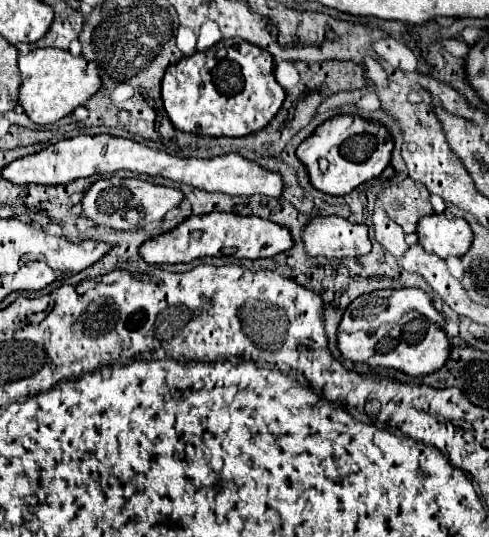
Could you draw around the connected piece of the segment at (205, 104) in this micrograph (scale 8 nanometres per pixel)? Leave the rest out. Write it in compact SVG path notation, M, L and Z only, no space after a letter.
M221 40L209 50L195 52L193 56L183 58L177 64L169 66L163 78L161 98L163 98L163 108L177 130L199 136L213 136L213 138L221 138L221 136L239 138L265 128L265 124L273 120L273 116L277 114L277 110L285 100L285 90L279 88L273 76L273 56L269 52L245 40Z

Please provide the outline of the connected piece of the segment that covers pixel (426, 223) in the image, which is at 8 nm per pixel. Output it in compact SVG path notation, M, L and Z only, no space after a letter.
M445 214L423 216L417 222L415 232L423 250L429 254L437 254L439 258L463 256L473 242L473 232L469 224L463 218L447 218Z

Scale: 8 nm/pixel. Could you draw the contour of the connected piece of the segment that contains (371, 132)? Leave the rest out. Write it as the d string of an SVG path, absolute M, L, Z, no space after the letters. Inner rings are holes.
M333 116L323 122L309 138L305 138L295 154L307 168L313 188L331 196L345 196L359 184L379 176L389 164L391 150L393 140L381 124L363 120L359 116ZM319 158L325 158L329 162L329 168L325 172L321 172L317 166Z

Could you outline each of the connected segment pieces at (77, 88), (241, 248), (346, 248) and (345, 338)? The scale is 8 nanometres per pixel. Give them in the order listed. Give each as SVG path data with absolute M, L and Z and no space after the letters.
M31 50L29 54L21 54L17 64L21 72L19 104L35 124L57 122L59 118L71 114L77 106L83 106L101 88L97 66L87 62L83 56L71 56L67 50Z
M211 212L203 216L189 216L179 226L175 226L169 232L163 232L151 240L147 240L139 254L147 264L179 264L179 262L191 262L197 258L207 256L219 256L221 248L237 248L237 260L257 260L257 258L271 258L283 250L289 250L293 246L293 240L289 236L289 230L273 224L269 220L257 218L257 216L237 216L229 212Z
M319 216L309 220L301 230L301 238L307 256L357 258L371 250L367 226L339 216Z
M401 288L401 290L375 290L371 294L359 296L353 300L337 328L337 348L343 358L351 360L353 364L365 364L371 370L387 368L399 370L411 378L423 378L427 374L437 372L445 360L449 358L449 338L443 330L445 318L435 310L431 298L417 288Z

